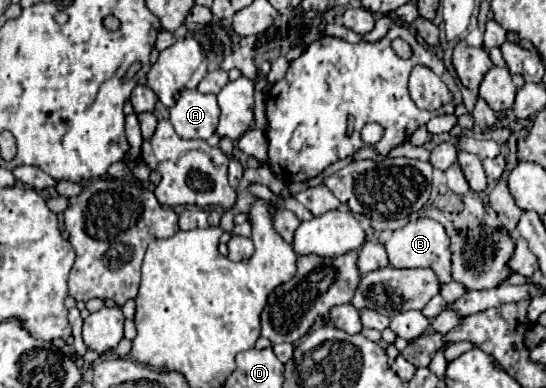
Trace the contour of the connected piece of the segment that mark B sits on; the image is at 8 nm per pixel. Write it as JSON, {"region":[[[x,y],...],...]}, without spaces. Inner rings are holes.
{"region":[[[420,218],[416,222],[408,222],[404,228],[394,230],[390,240],[384,244],[388,252],[388,260],[392,268],[430,268],[438,276],[440,286],[448,284],[452,280],[450,276],[450,240],[448,234],[444,232],[444,226],[430,220],[430,218]]]}

